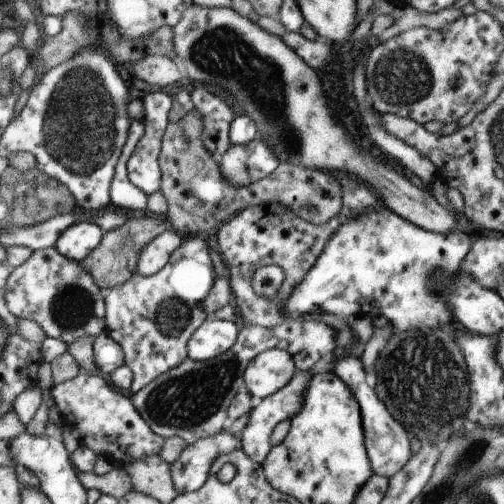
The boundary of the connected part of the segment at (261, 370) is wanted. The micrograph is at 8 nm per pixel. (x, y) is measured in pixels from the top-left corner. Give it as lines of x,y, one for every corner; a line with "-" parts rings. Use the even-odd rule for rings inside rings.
269,348
265,352
259,352
253,360
249,360
241,376
241,382
245,386
245,392
257,404
281,390
283,386
287,386
293,376
295,366
289,354
279,348

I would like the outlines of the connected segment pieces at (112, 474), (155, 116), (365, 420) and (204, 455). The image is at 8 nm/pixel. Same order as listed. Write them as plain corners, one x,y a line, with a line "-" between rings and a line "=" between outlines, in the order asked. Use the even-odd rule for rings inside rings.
115,464
111,466
111,470
105,476
99,476
95,472
79,474
79,482
83,484
85,490
95,488
101,494
109,494
109,496
113,496
117,500
131,492
131,480
129,480
129,476
123,470
119,470
=
149,92
143,96
143,124
145,124
145,136
141,142
135,144
135,150
131,158
127,160
127,176
129,182
141,190
147,196
153,196
153,192
161,190
161,170
159,170
159,152
161,152
161,138
163,130
167,126
167,112
171,110
171,98
163,92
=
339,358
335,362
333,374
345,382
345,386
349,386
351,394
355,396
359,410
361,410
361,426
363,426
363,438
365,438
365,450
367,450
367,460
371,464
371,472
375,476
381,476
385,480
393,478
411,458
411,436
407,436
407,432
387,414
385,406
375,398
373,394
373,386
367,378
367,372
361,364
361,358
=
225,432
185,446
179,456
167,464
173,490
177,494
189,494
199,490
207,478
211,460
217,454
229,452
233,448
239,450
239,436
229,436

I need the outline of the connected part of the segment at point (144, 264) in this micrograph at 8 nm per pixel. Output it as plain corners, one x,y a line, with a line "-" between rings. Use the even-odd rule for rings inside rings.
171,228
149,240
137,254
137,262
135,262
137,274
155,276
169,262
169,256
179,242
181,242
181,234
177,234

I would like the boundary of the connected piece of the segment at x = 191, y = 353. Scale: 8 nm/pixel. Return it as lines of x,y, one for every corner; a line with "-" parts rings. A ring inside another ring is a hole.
213,314
197,326
187,342
187,358
193,362
207,362
227,352
239,334
237,322
221,322

